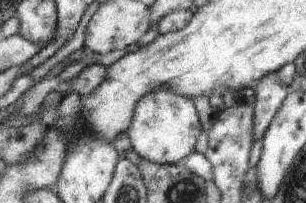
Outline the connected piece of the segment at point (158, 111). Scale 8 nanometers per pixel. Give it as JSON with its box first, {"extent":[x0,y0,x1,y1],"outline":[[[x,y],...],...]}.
{"extent":[127,87,202,165],"outline":[[[159,87],[144,95],[135,106],[130,128],[127,130],[131,148],[142,159],[157,164],[174,165],[195,152],[202,132],[194,100],[172,93],[167,87]]]}

